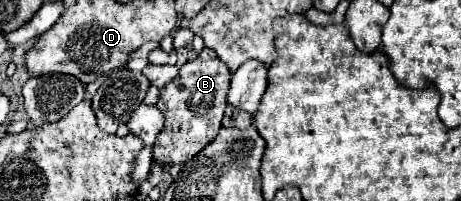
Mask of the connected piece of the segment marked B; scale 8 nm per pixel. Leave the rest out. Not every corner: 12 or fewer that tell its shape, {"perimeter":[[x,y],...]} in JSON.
{"perimeter":[[214,50],[160,92],[154,160],[184,164],[218,136],[230,70]]}

